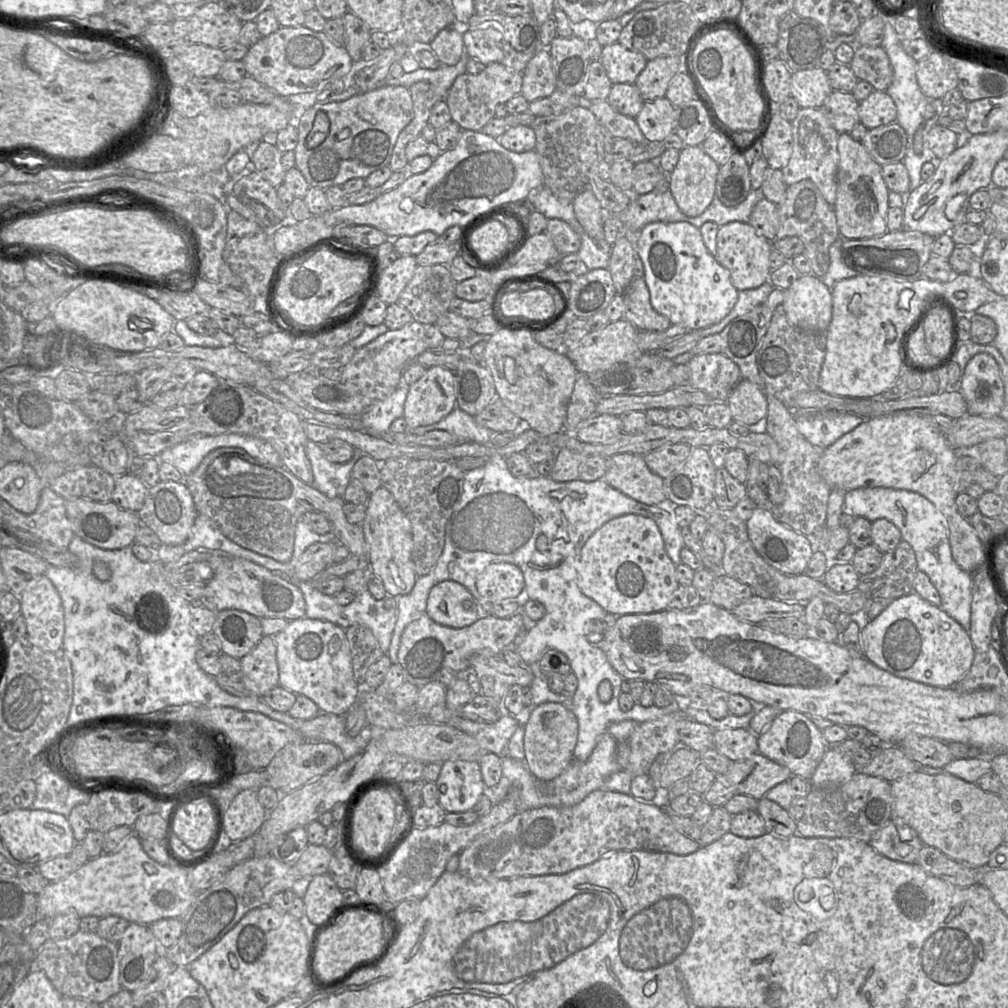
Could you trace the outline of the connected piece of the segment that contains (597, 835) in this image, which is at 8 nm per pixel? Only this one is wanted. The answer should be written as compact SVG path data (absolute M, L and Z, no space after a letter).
M598 789L573 806L528 809L481 833L459 853L458 872L474 880L512 879L562 874L621 850L688 855L699 848L698 842L679 833L664 809L652 801Z

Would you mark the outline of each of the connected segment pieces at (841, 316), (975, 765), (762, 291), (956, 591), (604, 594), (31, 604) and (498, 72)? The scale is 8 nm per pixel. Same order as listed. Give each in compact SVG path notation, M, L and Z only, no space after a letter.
M968 273L956 274L948 282L934 281L923 276L907 281L858 274L838 281L831 288L831 294L832 319L826 331L826 355L820 372L819 390L830 395L852 398L880 396L903 373L898 353L901 336L929 300L942 299L964 315L970 315L997 296L982 278L973 277Z
M991 756L953 759L942 768L920 766L919 771L929 775L951 774L969 783L976 783L985 773L991 771Z
M768 281L758 288L739 291L735 306L720 322L705 329L694 330L692 332L695 332L695 335L699 339L721 332L733 319L750 312L753 308L763 303L772 290L773 285Z
M882 487L859 488L845 492L842 512L854 518L863 517L870 523L878 519L886 519L893 523L899 529L902 540L912 547L916 557L917 569L925 573L937 589L941 598L940 608L959 623L967 633L969 632L972 601L971 574L963 571L954 561L949 543L947 521L943 514L929 500L918 493L908 490Z
M637 514L613 518L598 528L586 541L576 560L576 583L581 592L615 616L647 614L668 608L674 591L679 586L676 566L666 553L660 530L651 519Z
M45 575L35 578L19 598L28 640L44 652L61 649L65 632L64 612L53 583Z
M490 63L477 74L459 75L449 89L445 101L452 121L462 130L480 131L492 118L499 104L521 94L522 73L508 69L499 63Z

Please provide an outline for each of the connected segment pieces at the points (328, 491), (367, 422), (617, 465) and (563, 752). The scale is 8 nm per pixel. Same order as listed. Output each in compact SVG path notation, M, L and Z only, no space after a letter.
M311 440L307 442L305 451L311 463L312 485L329 498L343 497L352 478L353 466L363 453L356 449L349 461L334 463L325 457L321 445Z
M401 381L396 390L383 400L374 401L359 416L362 428L371 435L387 435L392 422L403 417L409 385Z
M622 453L607 459L604 481L614 489L645 505L665 501L661 477L650 471L644 455Z
M545 702L516 717L524 725L524 762L529 771L541 781L551 781L563 773L573 760L578 738L578 720L569 706Z

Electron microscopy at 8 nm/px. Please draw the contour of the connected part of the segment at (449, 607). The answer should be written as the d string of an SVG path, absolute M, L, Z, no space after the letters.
M452 580L440 582L432 587L427 599L426 614L434 622L450 628L467 627L489 615L481 612L474 596L465 586Z

